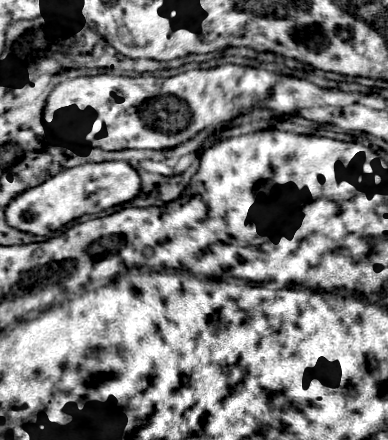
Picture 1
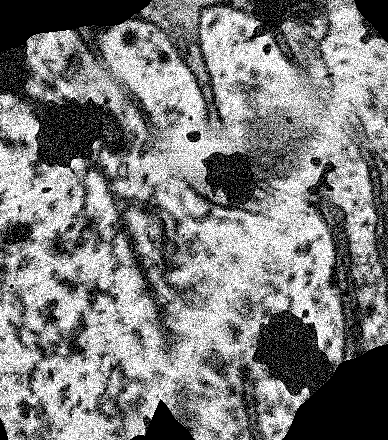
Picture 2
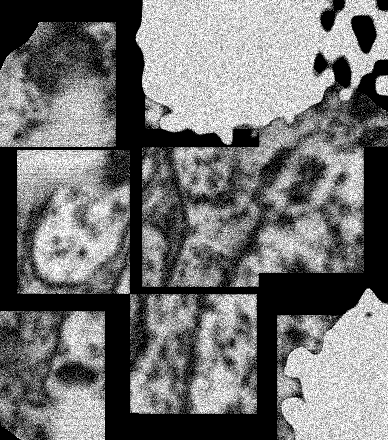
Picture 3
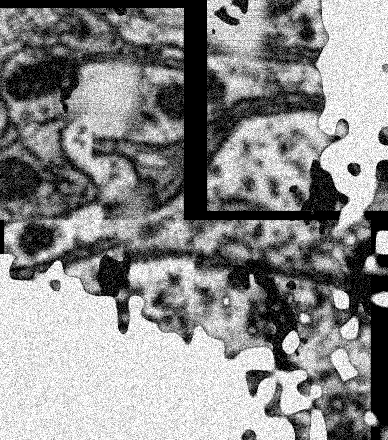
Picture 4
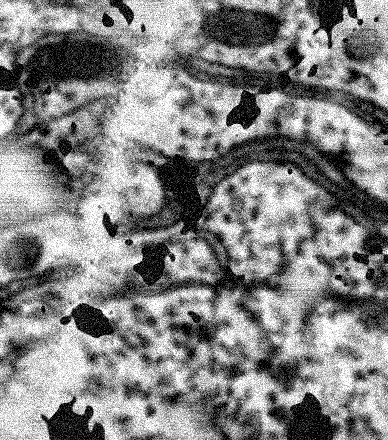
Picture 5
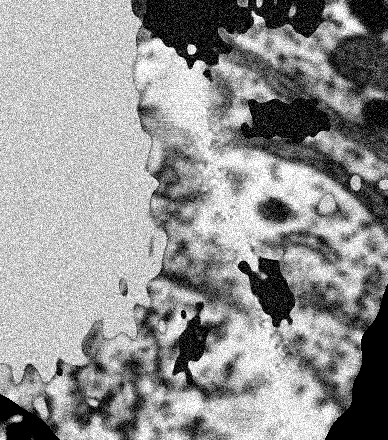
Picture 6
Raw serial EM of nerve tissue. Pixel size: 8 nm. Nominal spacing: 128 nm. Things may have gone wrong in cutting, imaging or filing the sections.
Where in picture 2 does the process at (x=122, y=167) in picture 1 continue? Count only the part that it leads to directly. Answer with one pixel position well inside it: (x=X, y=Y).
(x=164, y=86)

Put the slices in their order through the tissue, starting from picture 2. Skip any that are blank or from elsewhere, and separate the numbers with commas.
2, 6, 1, 3, 4, 5

